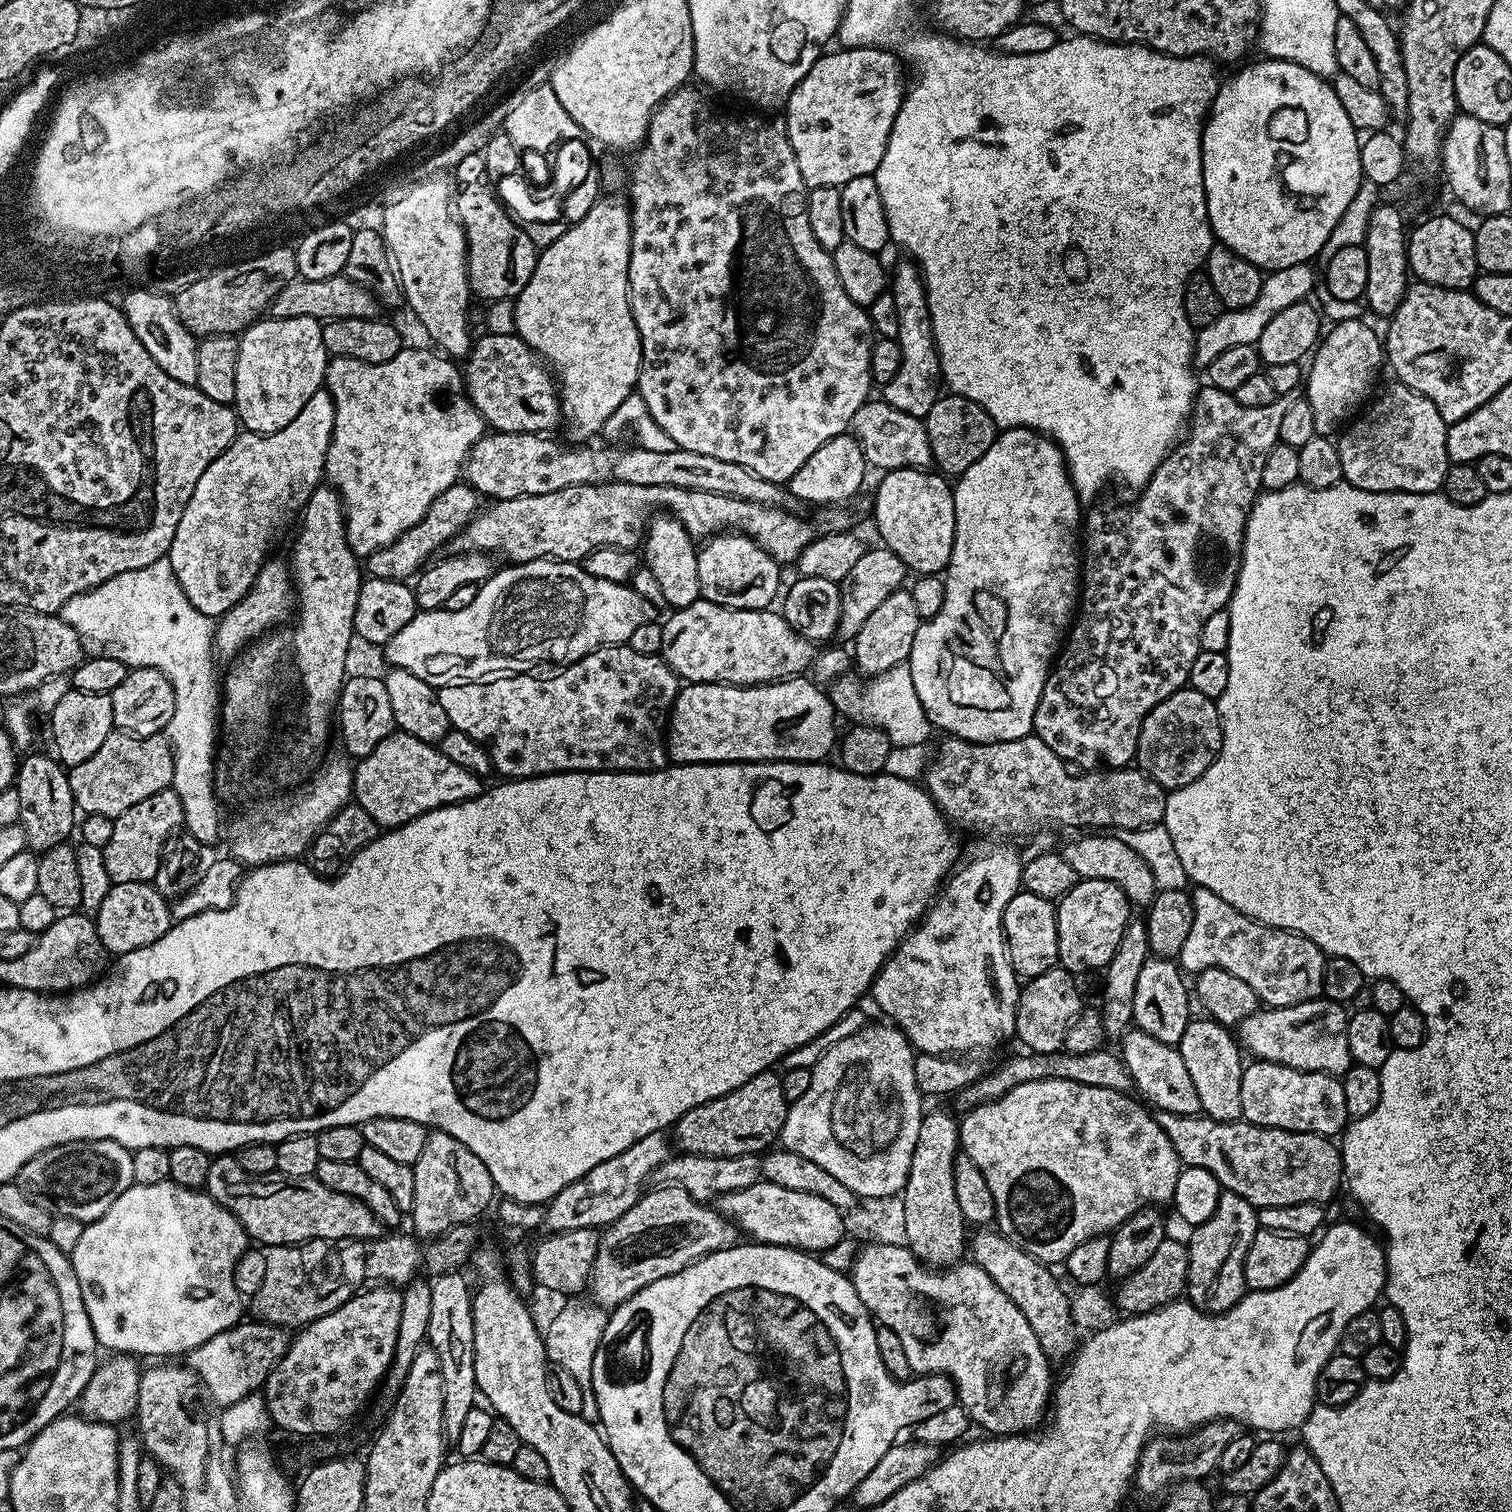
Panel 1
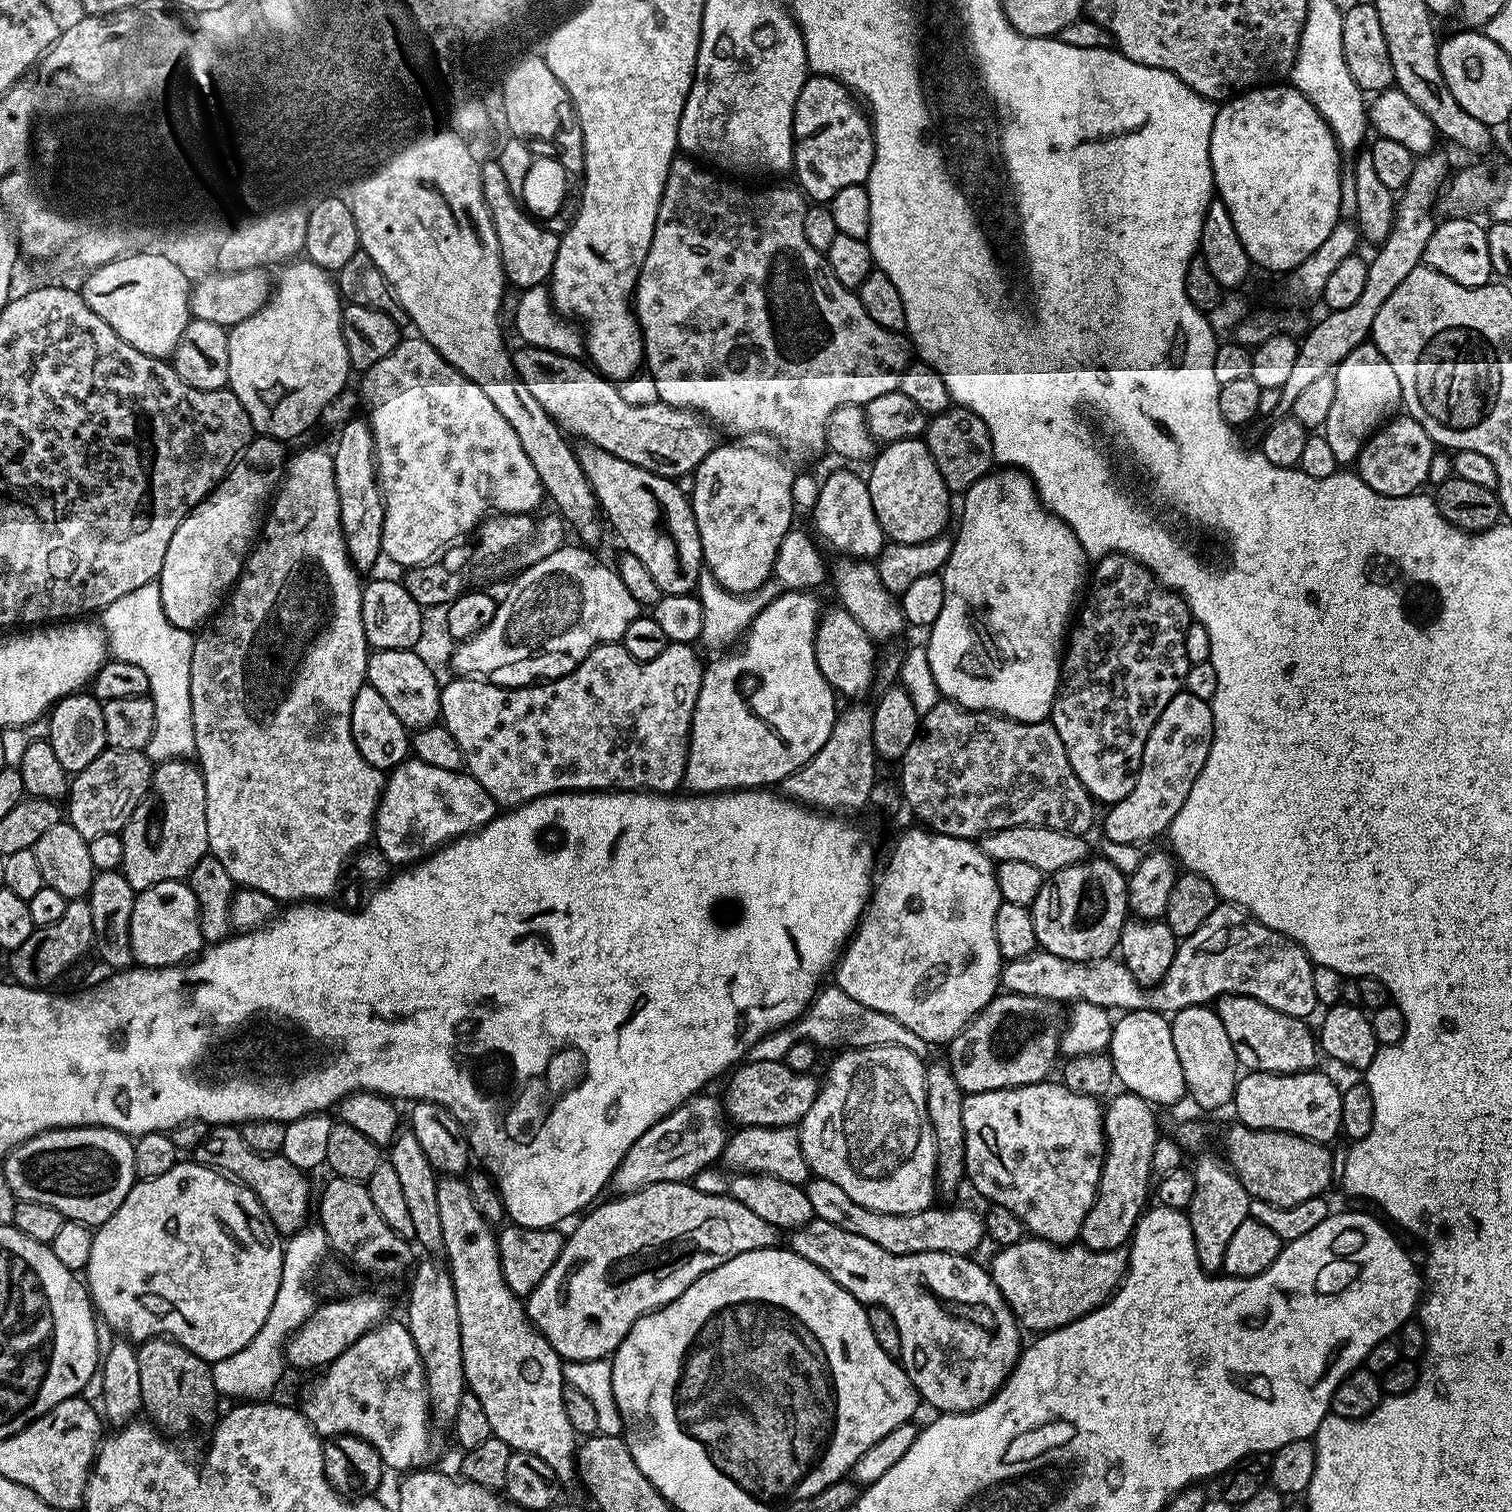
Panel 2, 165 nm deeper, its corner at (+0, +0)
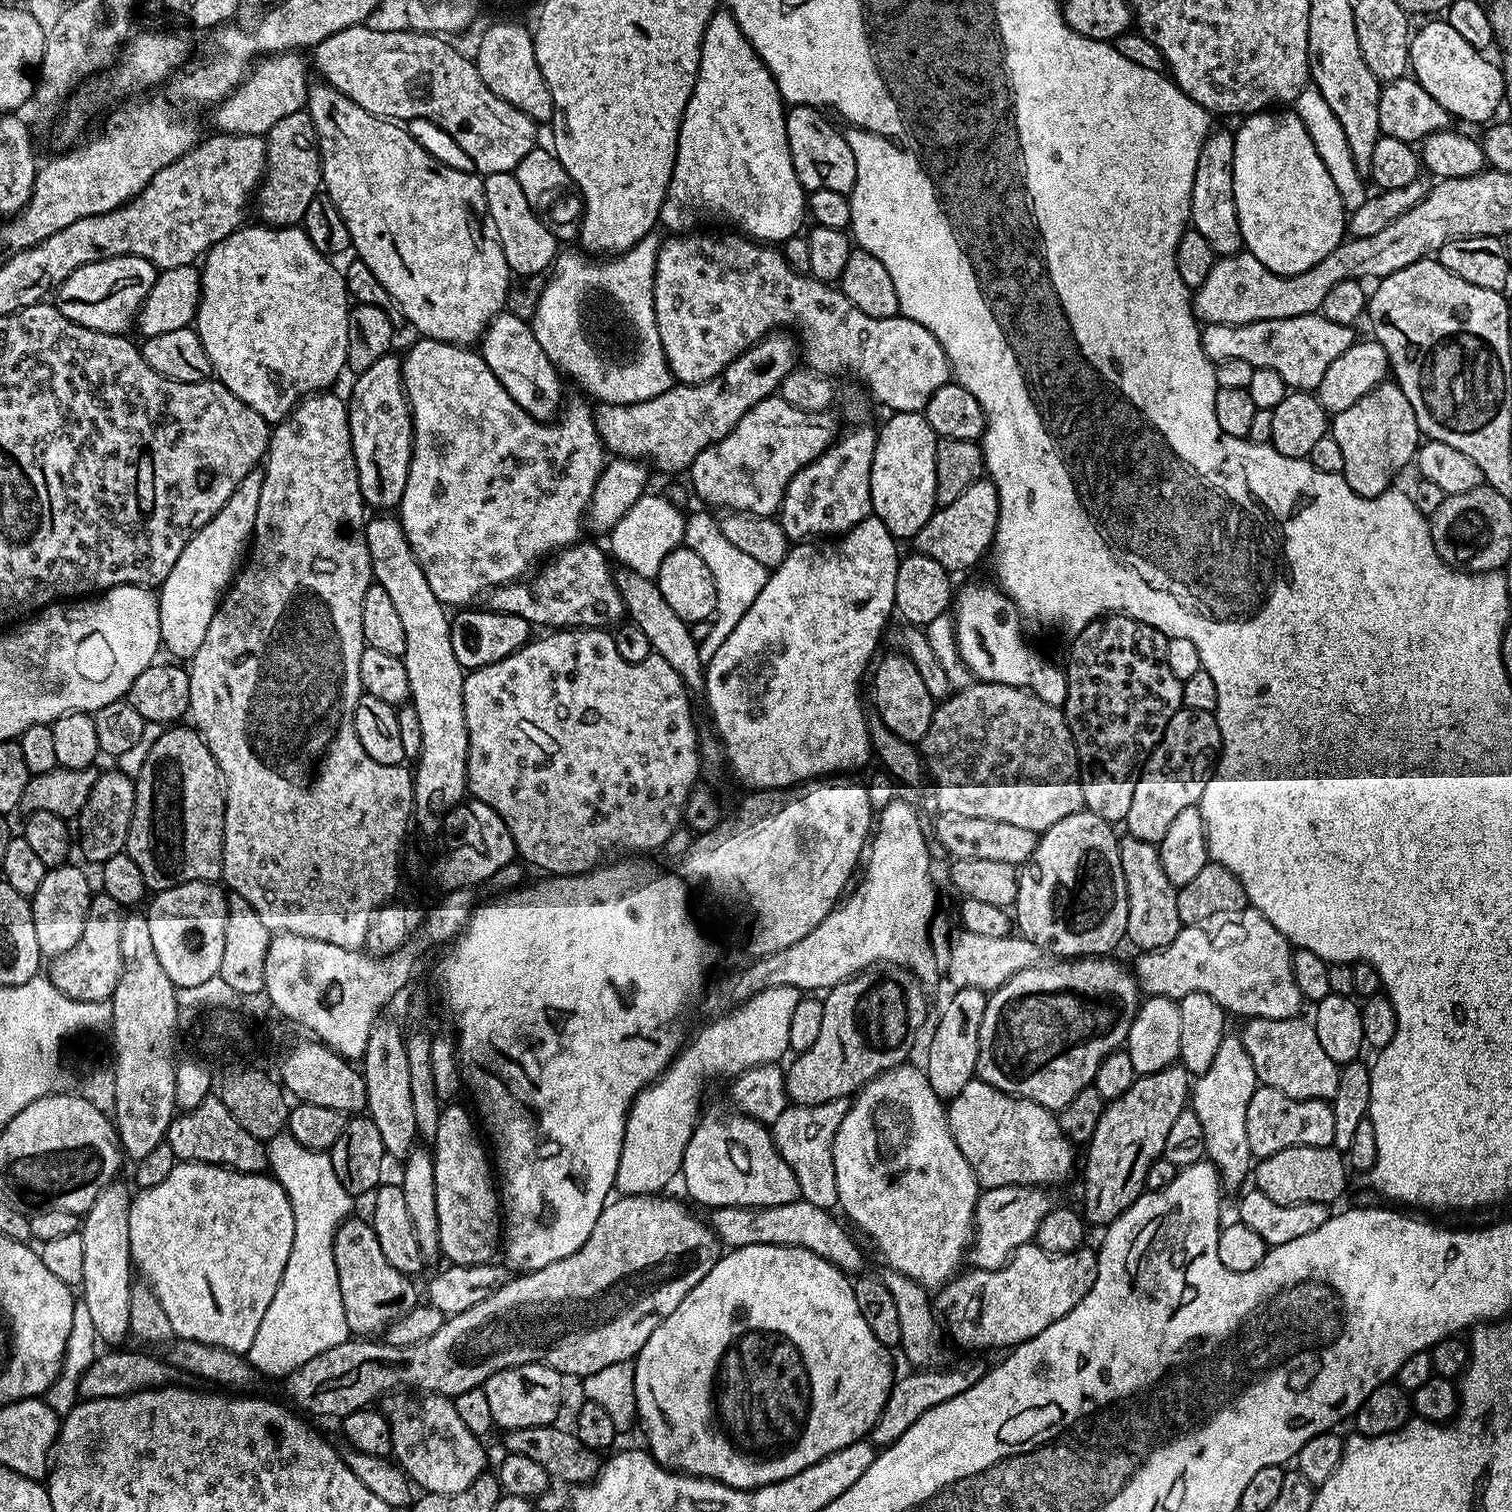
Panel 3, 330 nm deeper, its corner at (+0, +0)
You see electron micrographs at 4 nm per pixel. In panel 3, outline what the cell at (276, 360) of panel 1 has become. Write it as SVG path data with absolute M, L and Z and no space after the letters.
M259 226L260 228L241 227L231 232L221 244L215 244L209 248L202 260L200 268L200 305L196 311L194 327L198 338L202 338L202 346L206 346L206 354L212 363L212 371L215 379L219 380L237 396L246 406L258 410L262 418L269 422L285 420L291 414L293 408L306 396L313 392L323 392L333 387L332 383L340 376L340 371L345 371L348 359L346 358L346 346L348 345L348 310L350 297L348 287L344 284L344 273L338 267L335 268L329 257L323 256L316 249L314 242L305 234L303 227L289 226L286 228L273 228L271 226Z

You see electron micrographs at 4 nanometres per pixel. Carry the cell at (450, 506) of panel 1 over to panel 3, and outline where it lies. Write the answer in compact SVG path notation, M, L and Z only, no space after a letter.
M577 542L567 548L561 548L547 561L548 565L541 570L540 576L532 580L532 585L525 582L502 584L487 593L487 611L518 614L518 618L526 618L526 622L533 626L545 624L548 630L575 630L577 628L611 629L625 619L622 594L616 585L614 568L608 565L608 556L596 544Z

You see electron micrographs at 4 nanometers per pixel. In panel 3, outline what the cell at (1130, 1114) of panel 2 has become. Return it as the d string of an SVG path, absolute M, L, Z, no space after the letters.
M1173 1066L1137 1075L1124 1094L1105 1103L1098 1127L1086 1145L1088 1157L1084 1160L1082 1215L1089 1225L1112 1224L1141 1196L1146 1170L1163 1157L1166 1133L1189 1100L1190 1074L1183 1066Z

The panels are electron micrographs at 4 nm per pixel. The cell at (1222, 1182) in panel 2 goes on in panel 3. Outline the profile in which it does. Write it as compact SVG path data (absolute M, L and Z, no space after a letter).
M1225 1035L1210 1070L1195 1077L1190 1088L1190 1107L1202 1122L1204 1155L1220 1174L1220 1183L1225 1189L1236 1188L1244 1179L1249 1179L1254 1168L1254 1157L1250 1150L1250 1138L1246 1138L1246 1106L1256 1092L1258 1081L1254 1074L1254 1062L1246 1054L1239 1035Z

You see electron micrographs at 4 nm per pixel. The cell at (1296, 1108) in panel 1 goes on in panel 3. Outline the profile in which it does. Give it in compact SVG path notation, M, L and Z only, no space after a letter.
M1260 1086L1246 1106L1246 1138L1250 1138L1250 1150L1256 1158L1278 1154L1278 1150L1290 1146L1331 1148L1334 1145L1334 1110L1327 1100L1299 1100Z

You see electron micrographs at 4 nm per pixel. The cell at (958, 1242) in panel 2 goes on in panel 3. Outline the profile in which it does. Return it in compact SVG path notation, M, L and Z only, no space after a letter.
M1031 1184L998 1186L981 1191L976 1198L974 1243L970 1248L970 1260L975 1267L998 1270L1023 1244L1035 1241L1039 1223L1054 1207L1054 1201L1044 1192L1047 1191L1043 1187Z

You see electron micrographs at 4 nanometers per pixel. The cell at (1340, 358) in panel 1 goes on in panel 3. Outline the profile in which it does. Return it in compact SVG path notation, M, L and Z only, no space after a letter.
M1383 382L1376 388L1362 395L1354 406L1347 407L1341 413L1333 415L1330 420L1330 435L1342 450L1342 466L1344 481L1354 494L1374 498L1378 494L1389 491L1393 487L1392 479L1411 465L1416 458L1416 452L1422 443L1422 433L1418 426L1418 418L1414 418L1414 406L1410 406L1406 394L1394 382Z

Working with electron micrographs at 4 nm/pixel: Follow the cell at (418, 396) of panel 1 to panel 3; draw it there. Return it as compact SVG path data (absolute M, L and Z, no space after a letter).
M420 338L417 341L409 350L408 357L403 357L400 366L404 392L408 396L408 406L412 409L412 461L406 478L406 490L400 499L398 519L410 542L414 558L422 566L422 574L426 574L426 582L430 582L430 590L434 590L434 598L438 598L445 606L468 606L475 601L472 600L475 596L483 597L489 589L519 581L523 577L520 575L539 556L555 554L561 548L567 548L581 539L580 528L582 532L588 506L592 502L596 484L600 481L600 474L604 471L606 449L596 429L593 405L587 399L569 399L563 405L562 415L555 423L535 420L533 416L526 414L526 410L522 410L522 406L518 406L518 402L514 402L514 398L510 398L510 394L506 394L506 390L502 390L502 382L494 378L490 366L486 366L479 351L459 344L447 344L441 340Z

